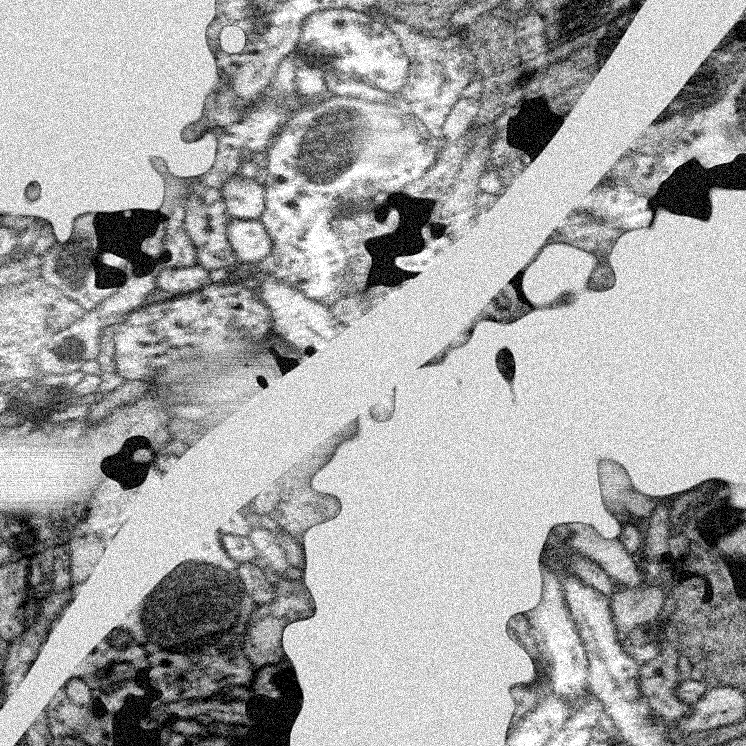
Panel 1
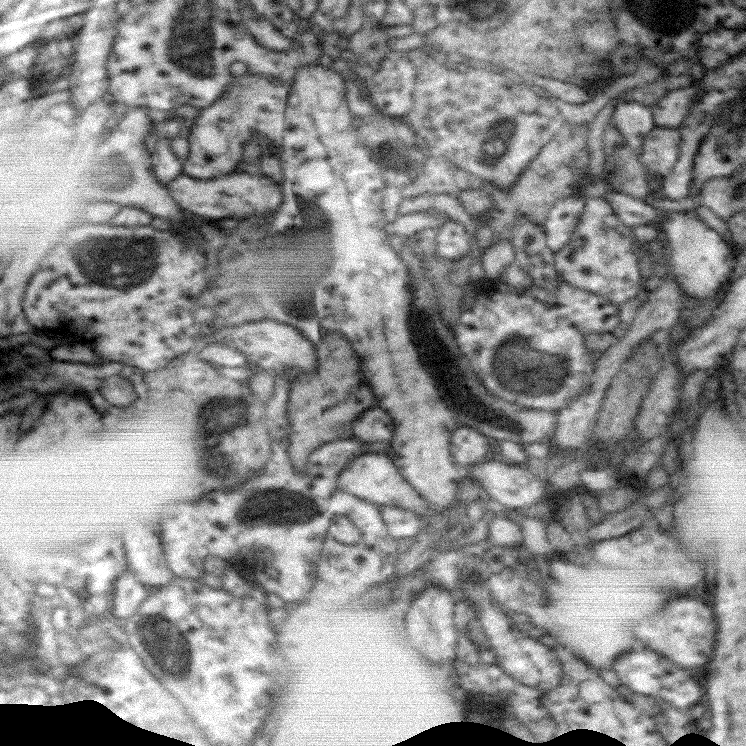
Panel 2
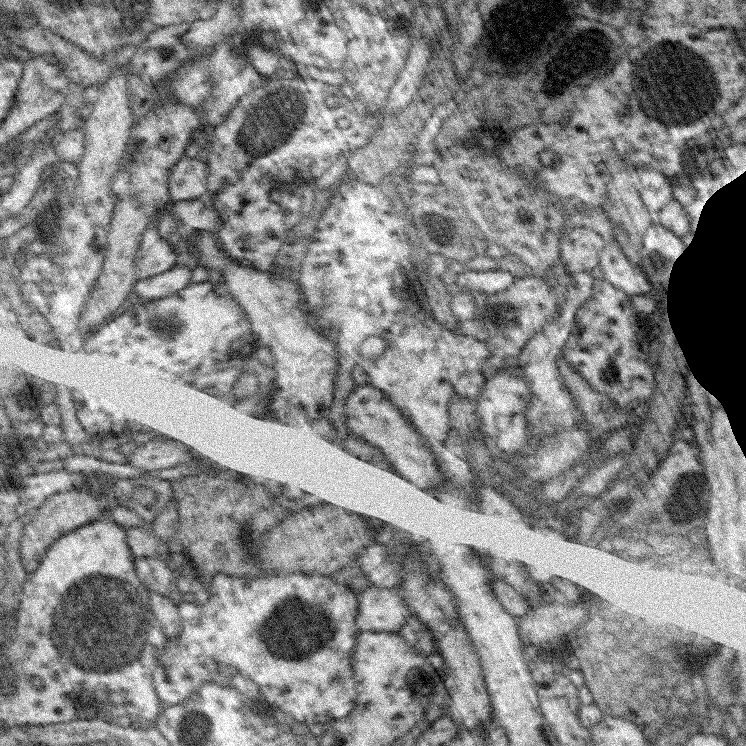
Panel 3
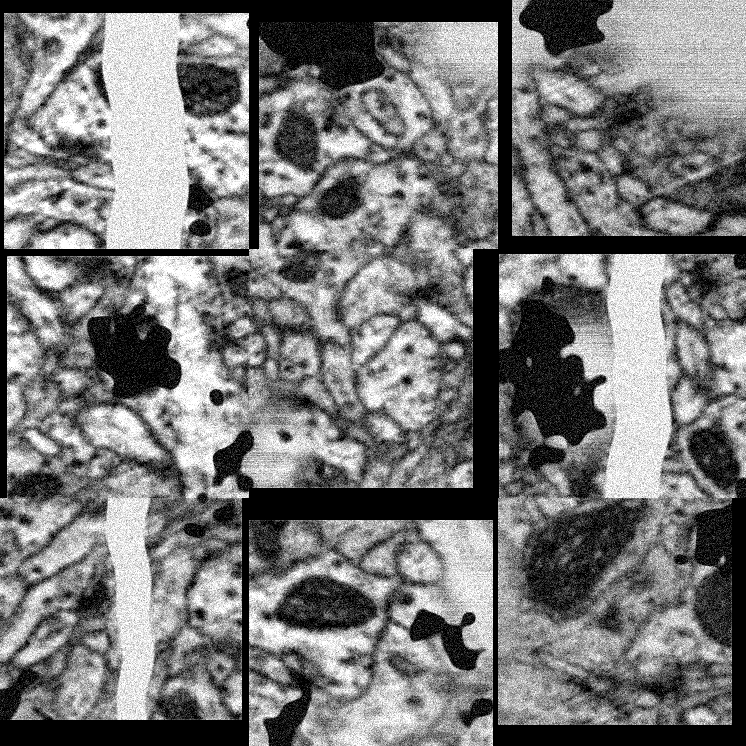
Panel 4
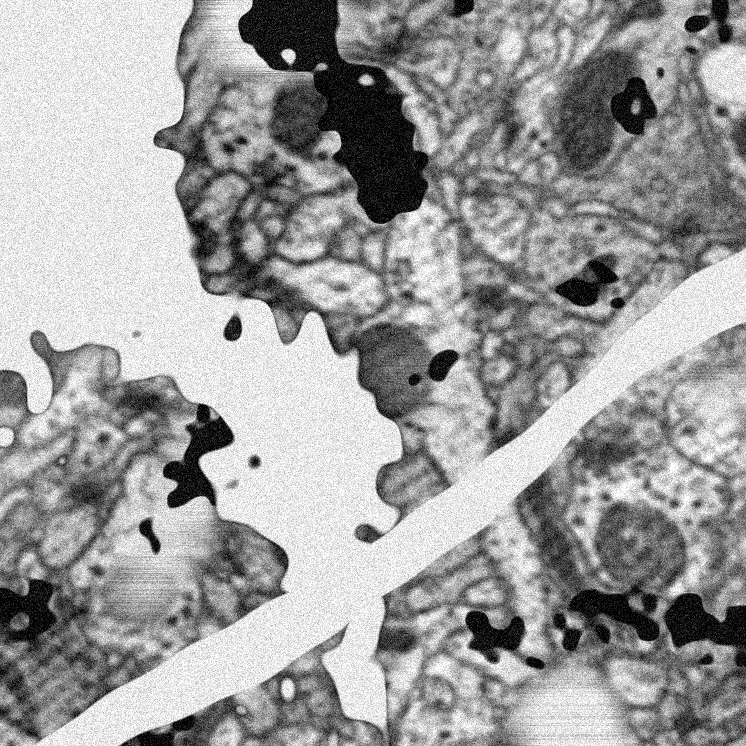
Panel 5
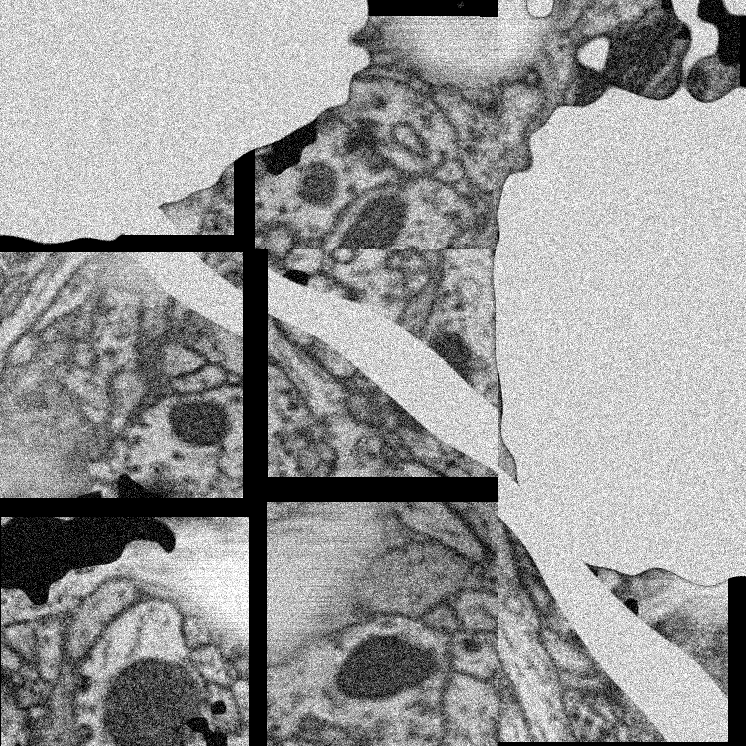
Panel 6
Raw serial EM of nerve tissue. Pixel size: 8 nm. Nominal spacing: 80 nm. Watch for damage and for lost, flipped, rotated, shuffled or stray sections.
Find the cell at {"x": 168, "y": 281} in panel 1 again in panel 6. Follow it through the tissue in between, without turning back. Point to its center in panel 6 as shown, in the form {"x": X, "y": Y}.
{"x": 210, "y": 376}

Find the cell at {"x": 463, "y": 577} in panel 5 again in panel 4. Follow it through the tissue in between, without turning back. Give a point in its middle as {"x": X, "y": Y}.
{"x": 382, "y": 561}

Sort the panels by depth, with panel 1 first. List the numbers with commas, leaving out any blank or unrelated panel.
1, 3, 6, 4, 2, 5

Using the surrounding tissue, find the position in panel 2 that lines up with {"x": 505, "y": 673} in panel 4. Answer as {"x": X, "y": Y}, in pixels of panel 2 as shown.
{"x": 428, "y": 80}

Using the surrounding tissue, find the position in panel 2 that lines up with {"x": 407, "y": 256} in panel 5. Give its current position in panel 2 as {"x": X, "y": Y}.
{"x": 299, "y": 117}

